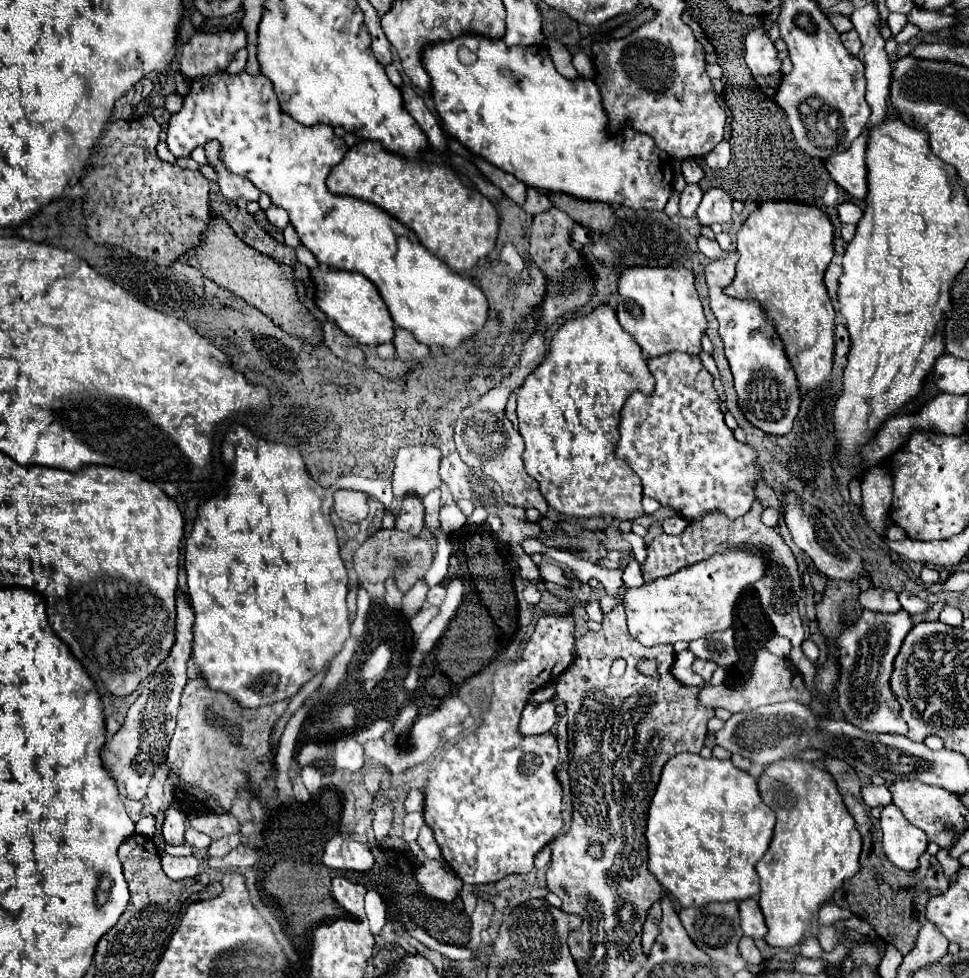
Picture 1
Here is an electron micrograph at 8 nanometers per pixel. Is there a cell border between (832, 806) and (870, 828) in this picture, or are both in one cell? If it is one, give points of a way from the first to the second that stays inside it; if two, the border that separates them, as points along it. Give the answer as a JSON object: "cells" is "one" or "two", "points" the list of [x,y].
{"cells":"two","points":[[824,768],[834,778],[838,791],[842,795],[844,805],[846,805],[846,809],[854,818],[856,829],[860,832],[862,838],[860,867]]}

